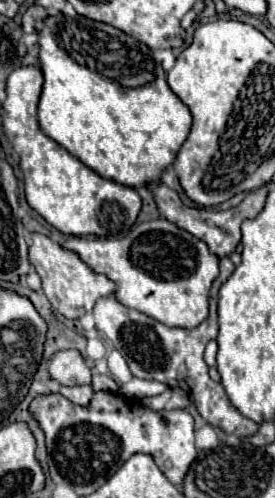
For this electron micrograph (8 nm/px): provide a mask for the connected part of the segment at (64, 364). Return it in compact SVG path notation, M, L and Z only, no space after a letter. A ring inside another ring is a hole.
M62 349L52 355L50 377L60 385L90 385L90 365L76 349Z

